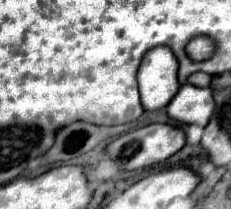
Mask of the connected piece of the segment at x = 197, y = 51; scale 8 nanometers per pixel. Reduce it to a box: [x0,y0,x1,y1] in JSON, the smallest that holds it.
[186,36,215,62]

